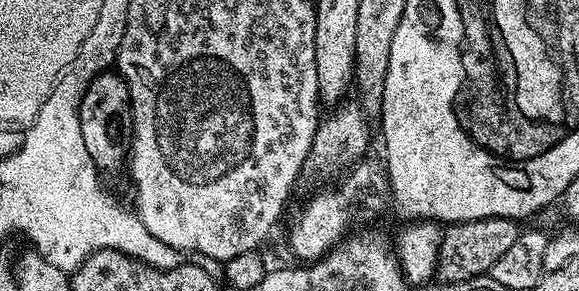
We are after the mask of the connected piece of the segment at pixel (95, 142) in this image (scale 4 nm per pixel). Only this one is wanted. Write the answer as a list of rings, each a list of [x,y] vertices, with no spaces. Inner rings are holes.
[[[116,71],[99,73],[86,87],[80,104],[82,139],[86,139],[86,151],[94,159],[97,170],[116,169],[125,164],[132,143],[132,100],[128,85]]]

